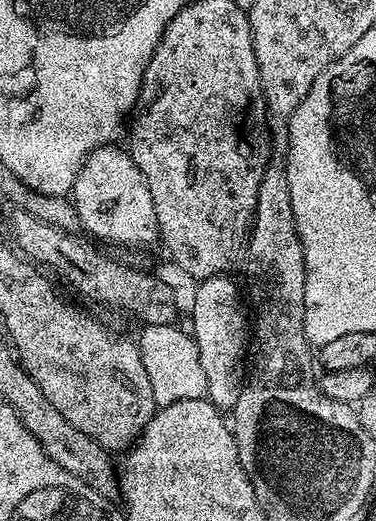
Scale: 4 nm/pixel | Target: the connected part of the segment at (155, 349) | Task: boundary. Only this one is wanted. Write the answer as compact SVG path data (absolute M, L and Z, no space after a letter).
M175 324L145 326L141 337L138 337L141 360L147 370L153 399L158 407L167 407L180 400L205 398L207 393L207 381L194 338L187 330L184 332L177 327Z

